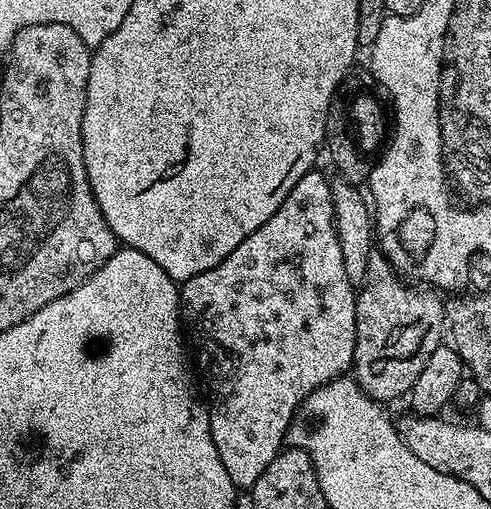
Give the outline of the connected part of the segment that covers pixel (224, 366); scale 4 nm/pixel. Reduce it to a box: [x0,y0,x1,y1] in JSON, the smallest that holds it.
[179,170,357,489]

